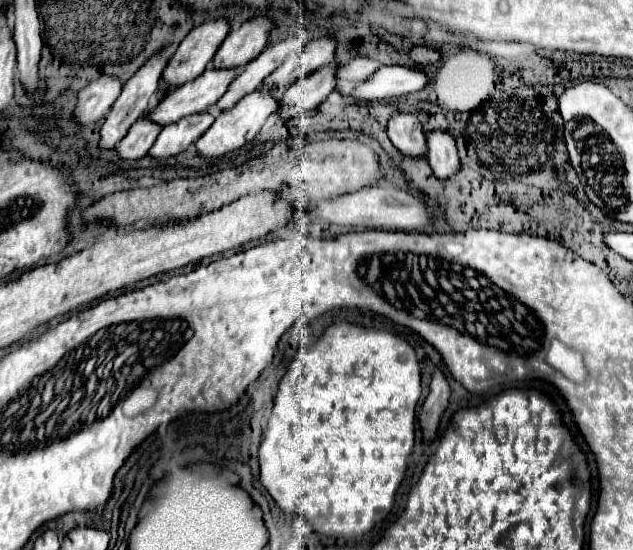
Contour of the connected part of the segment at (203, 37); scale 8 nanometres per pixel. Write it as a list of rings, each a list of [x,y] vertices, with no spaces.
[[[224,19],[208,21],[194,27],[178,45],[178,49],[174,51],[162,73],[164,89],[170,91],[202,75],[208,63],[212,61],[214,53],[226,39],[226,35],[228,35],[228,21]]]

